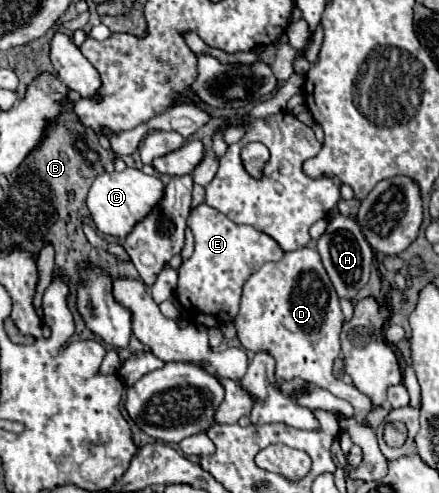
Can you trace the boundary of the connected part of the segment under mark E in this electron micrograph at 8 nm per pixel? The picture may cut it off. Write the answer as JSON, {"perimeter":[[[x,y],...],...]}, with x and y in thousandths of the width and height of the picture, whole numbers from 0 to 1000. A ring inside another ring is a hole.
{"perimeter":[[[478,416],[442,424],[428,440],[428,460],[442,473],[442,513],[405,542],[401,606],[410,627],[433,655],[465,659],[474,667],[510,655],[510,631],[515,651],[533,651],[560,566],[606,529],[638,529],[647,509],[606,473],[592,473],[569,456],[538,456]]]}

